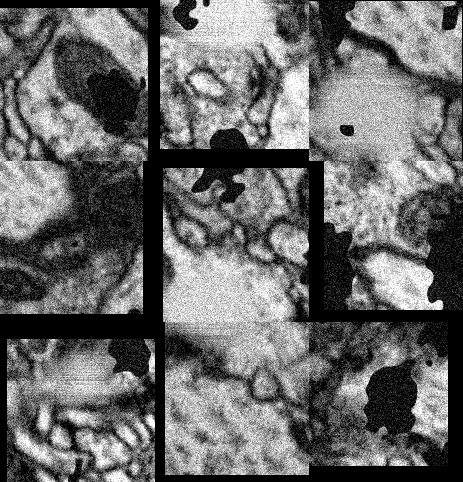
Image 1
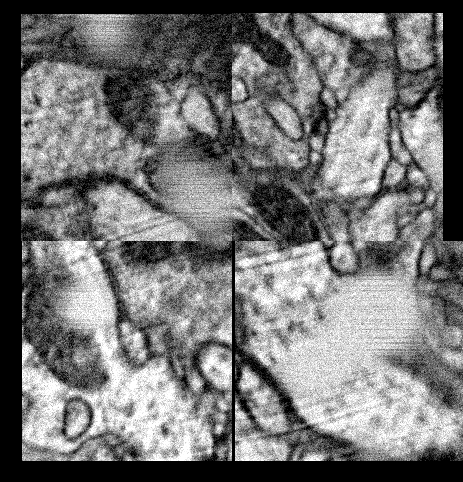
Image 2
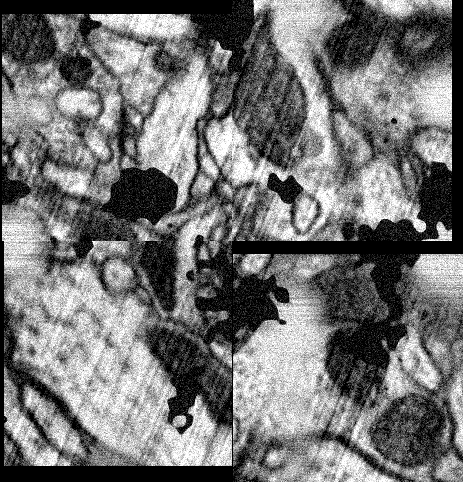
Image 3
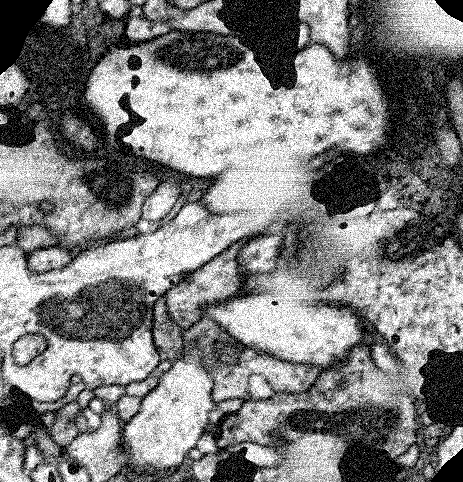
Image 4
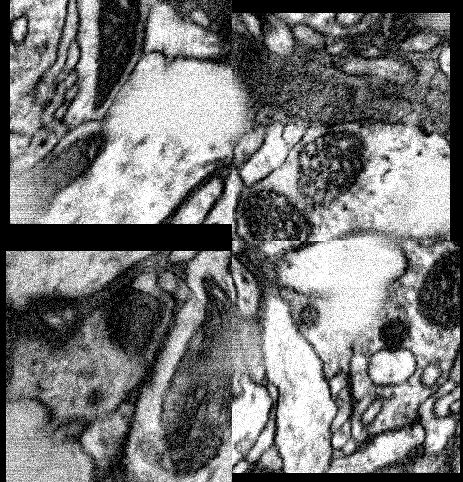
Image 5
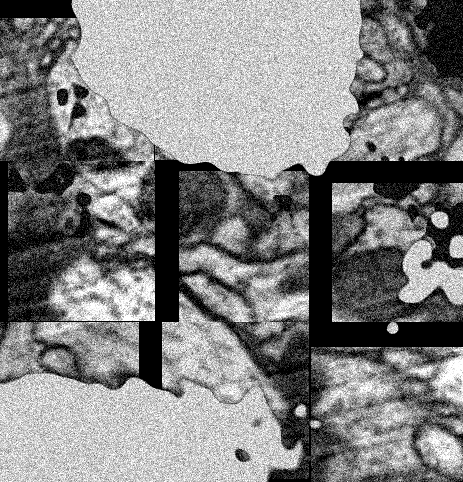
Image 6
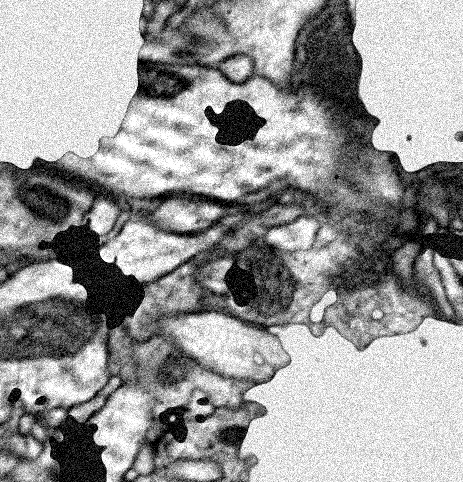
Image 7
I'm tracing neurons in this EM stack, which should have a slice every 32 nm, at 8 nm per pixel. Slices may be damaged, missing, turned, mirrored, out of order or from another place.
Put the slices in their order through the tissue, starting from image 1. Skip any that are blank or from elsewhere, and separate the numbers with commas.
1, 7, 4, 2, 6, 3, 5

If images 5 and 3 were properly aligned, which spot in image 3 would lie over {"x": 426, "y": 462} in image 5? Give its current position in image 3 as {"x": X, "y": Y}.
{"x": 39, "y": 195}

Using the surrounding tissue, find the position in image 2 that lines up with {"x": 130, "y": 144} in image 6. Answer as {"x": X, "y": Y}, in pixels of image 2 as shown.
{"x": 117, "y": 144}

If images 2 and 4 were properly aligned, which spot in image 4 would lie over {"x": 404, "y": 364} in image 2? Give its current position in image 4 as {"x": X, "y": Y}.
{"x": 168, "y": 66}

